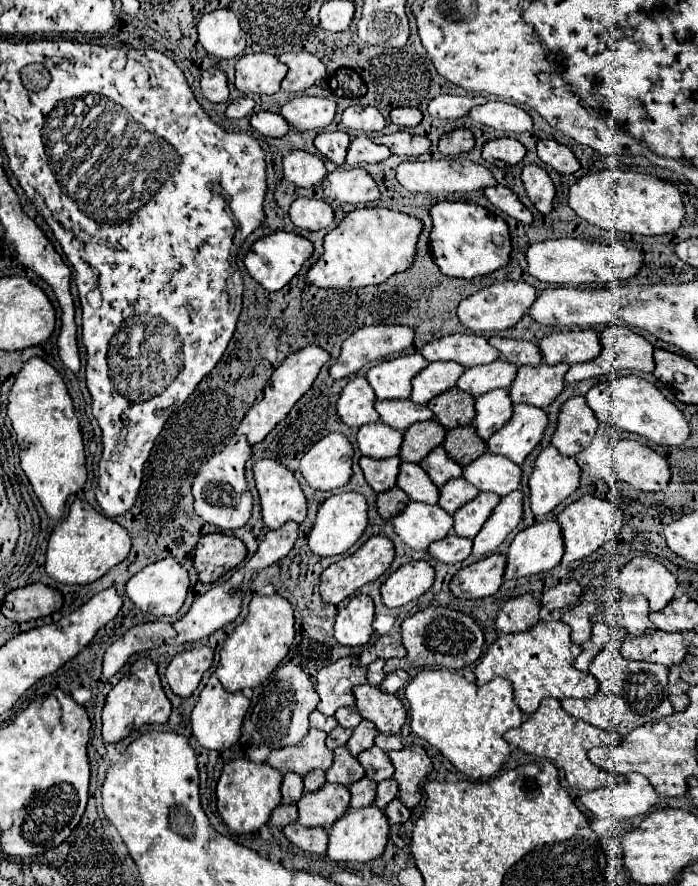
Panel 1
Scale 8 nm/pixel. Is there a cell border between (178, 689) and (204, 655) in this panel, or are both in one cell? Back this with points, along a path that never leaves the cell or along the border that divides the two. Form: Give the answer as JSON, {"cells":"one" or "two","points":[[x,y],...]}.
{"cells":"one","points":[[180,689],[185,676]]}

